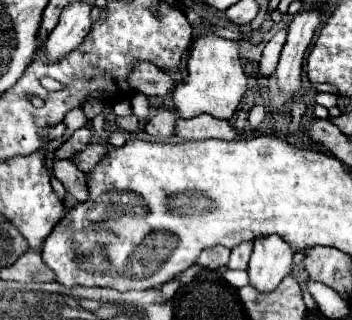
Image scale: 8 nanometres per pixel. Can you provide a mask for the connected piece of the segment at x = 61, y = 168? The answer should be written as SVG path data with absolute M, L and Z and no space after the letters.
M54 160L52 172L64 184L64 188L66 188L66 192L70 196L74 196L78 202L88 200L90 194L88 194L86 174L80 172L74 162L70 162L70 160Z

